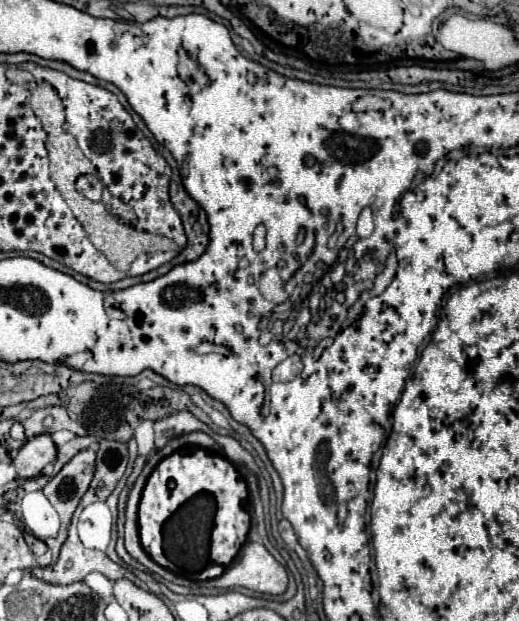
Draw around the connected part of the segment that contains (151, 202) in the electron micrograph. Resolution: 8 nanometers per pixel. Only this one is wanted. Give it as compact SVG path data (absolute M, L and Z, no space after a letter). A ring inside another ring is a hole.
M25 63L25 67L29 67L29 71L33 71L35 77L53 79L53 85L61 85L61 99L67 111L69 133L77 137L81 151L85 151L87 159L97 167L97 175L81 175L77 179L77 191L83 193L87 199L101 199L101 181L107 183L109 191L119 197L119 199L113 197L109 191L103 193L105 195L103 201L113 209L115 215L119 215L125 221L135 221L139 217L143 221L145 231L169 237L179 245L179 249L183 249L187 245L183 223L169 201L171 167L153 149L145 135L135 127L133 117L125 111L119 99L103 87L71 79L61 71L39 67L35 63ZM127 203L131 203L135 211Z

